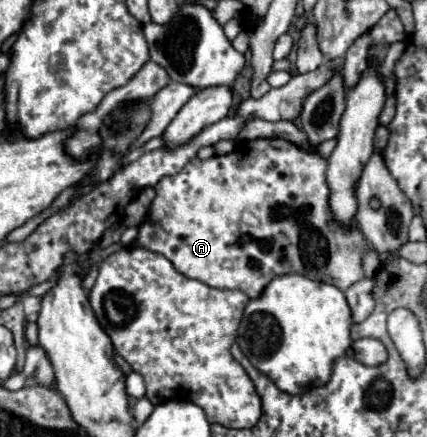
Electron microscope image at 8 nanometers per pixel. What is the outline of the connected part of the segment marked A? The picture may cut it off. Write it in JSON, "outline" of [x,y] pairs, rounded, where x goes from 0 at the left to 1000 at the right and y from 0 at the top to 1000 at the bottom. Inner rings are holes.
{"outline":[[[597,318],[564,350],[555,336],[550,346],[541,346],[532,355],[504,355],[489,364],[452,359],[452,368],[443,368],[443,378],[433,378],[433,387],[424,387],[424,396],[415,396],[405,405],[382,405],[363,423],[368,446],[358,455],[354,487],[349,487],[344,506],[326,519],[321,561],[386,584],[410,606],[410,616],[424,620],[443,638],[461,638],[461,643],[471,643],[489,657],[508,657],[508,661],[555,661],[555,666],[569,666],[583,684],[607,680],[611,666],[621,661],[621,652],[630,652],[630,643],[639,643],[639,634],[677,629],[677,625],[700,625],[719,638],[770,648],[770,652],[785,652],[789,661],[808,666],[808,661],[817,661],[817,652],[827,652],[855,634],[850,588],[869,570],[869,556],[855,547],[855,538],[845,533],[845,524],[836,515],[813,519],[780,497],[775,474],[770,474],[770,423],[761,410],[761,387],[766,387],[766,368],[756,359],[742,359],[742,350],[714,350],[710,341],[700,341],[696,332],[686,332],[667,318]]]}

